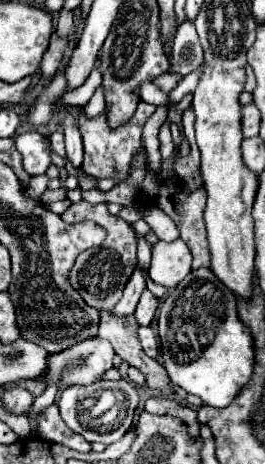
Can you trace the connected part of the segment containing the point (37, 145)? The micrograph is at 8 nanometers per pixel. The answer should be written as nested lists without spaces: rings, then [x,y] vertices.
[[[21,133],[17,139],[17,151],[23,155],[23,167],[29,175],[43,175],[47,167],[51,165],[51,151],[47,145],[47,139],[37,133]]]

